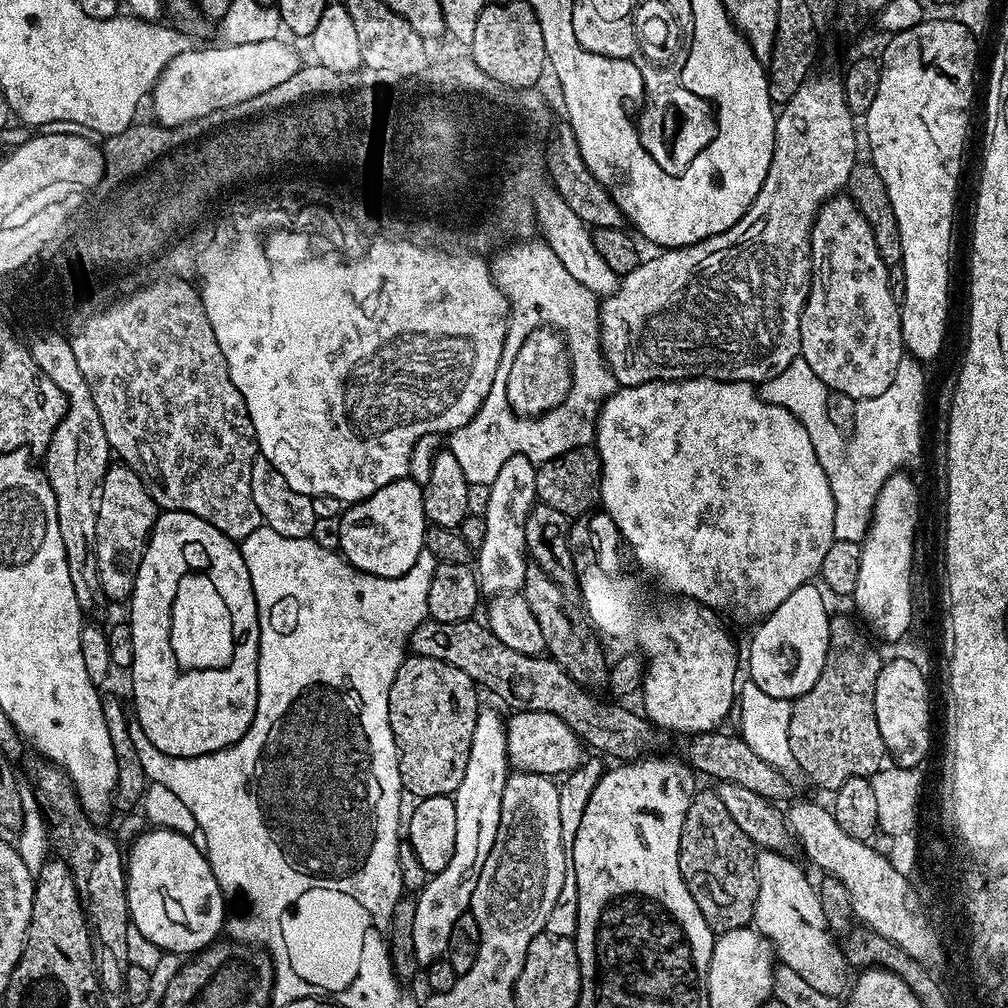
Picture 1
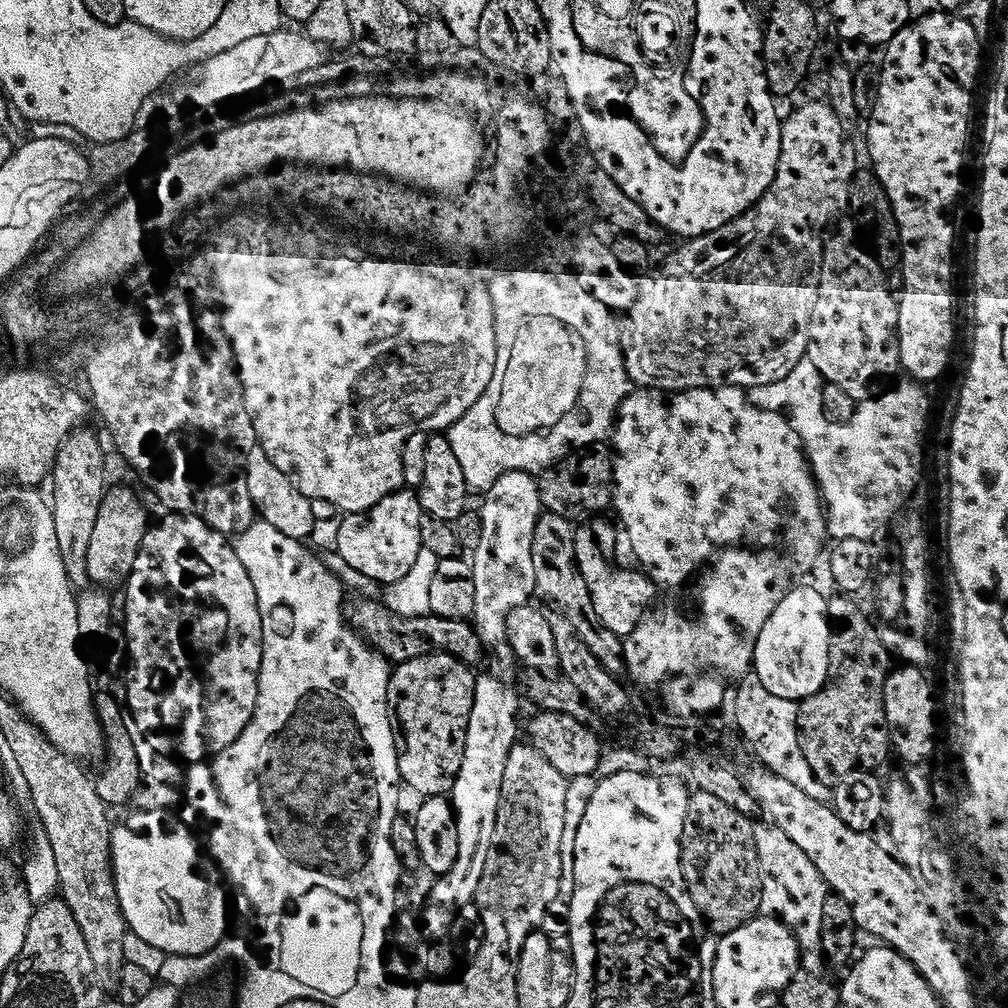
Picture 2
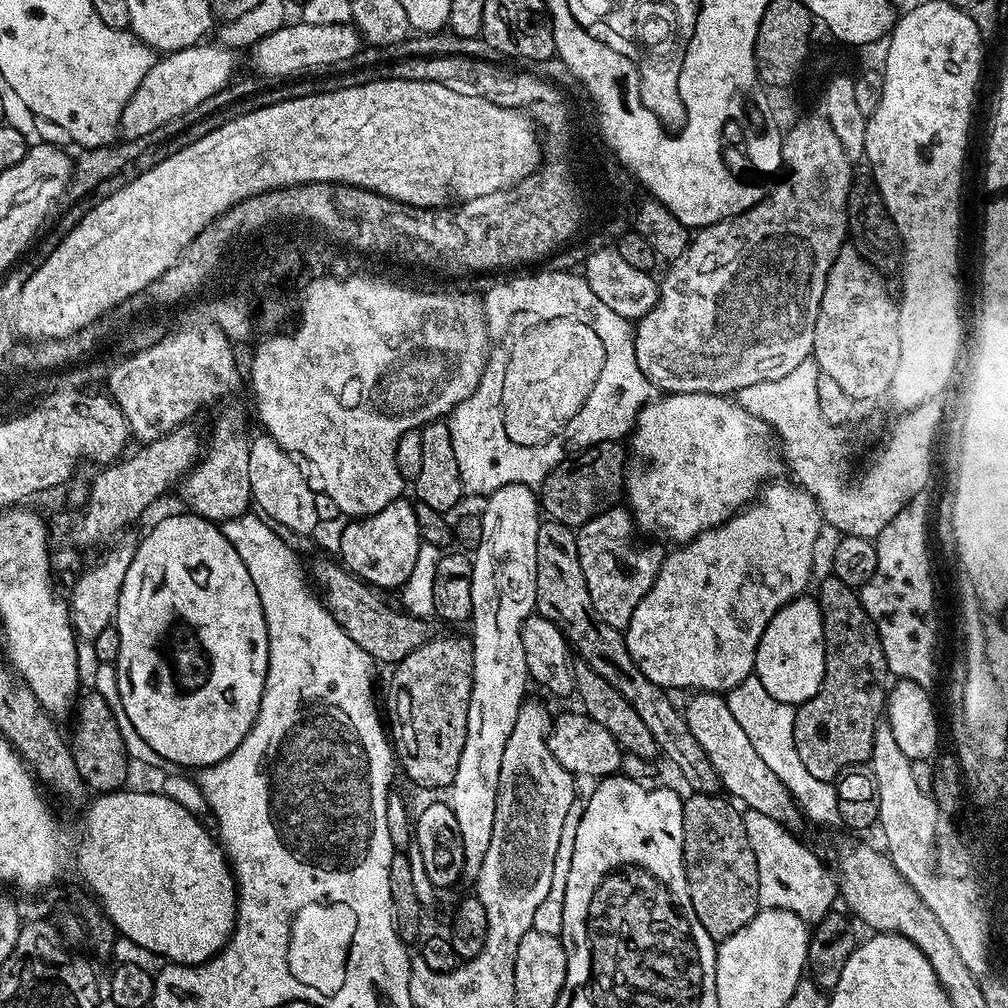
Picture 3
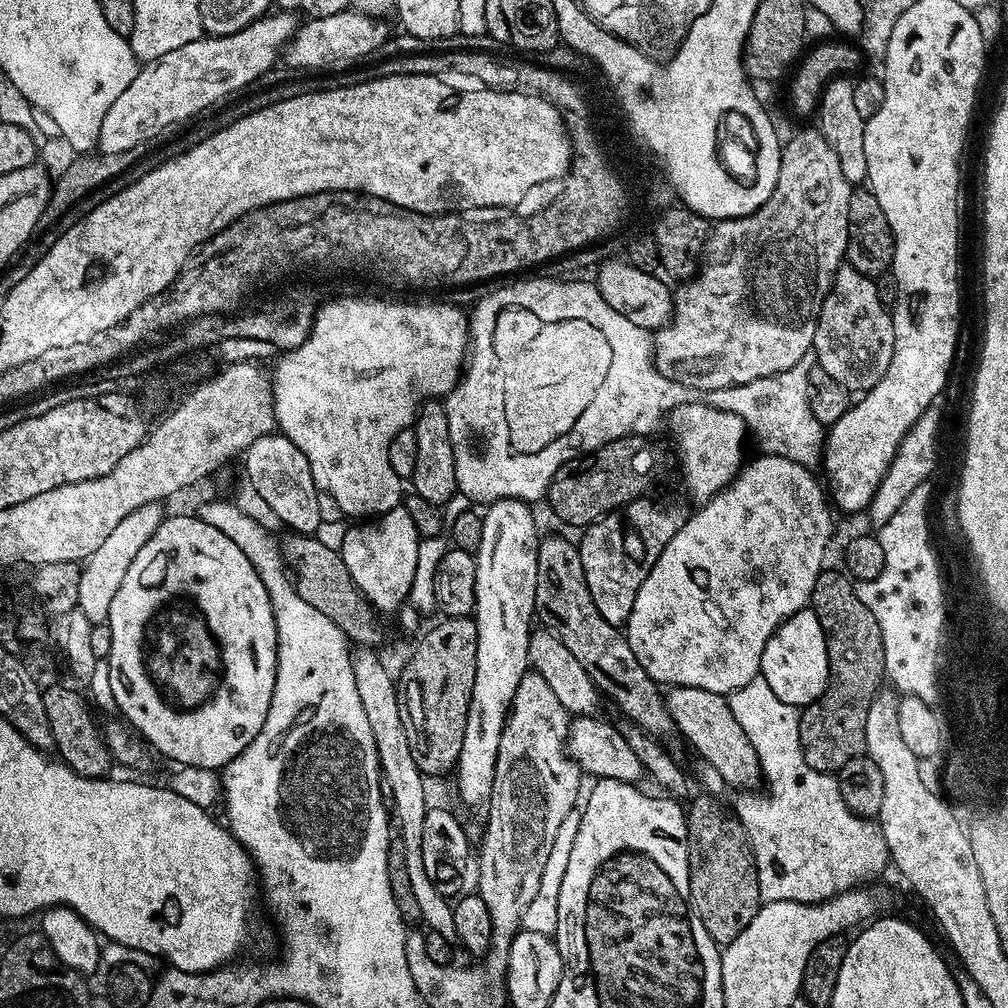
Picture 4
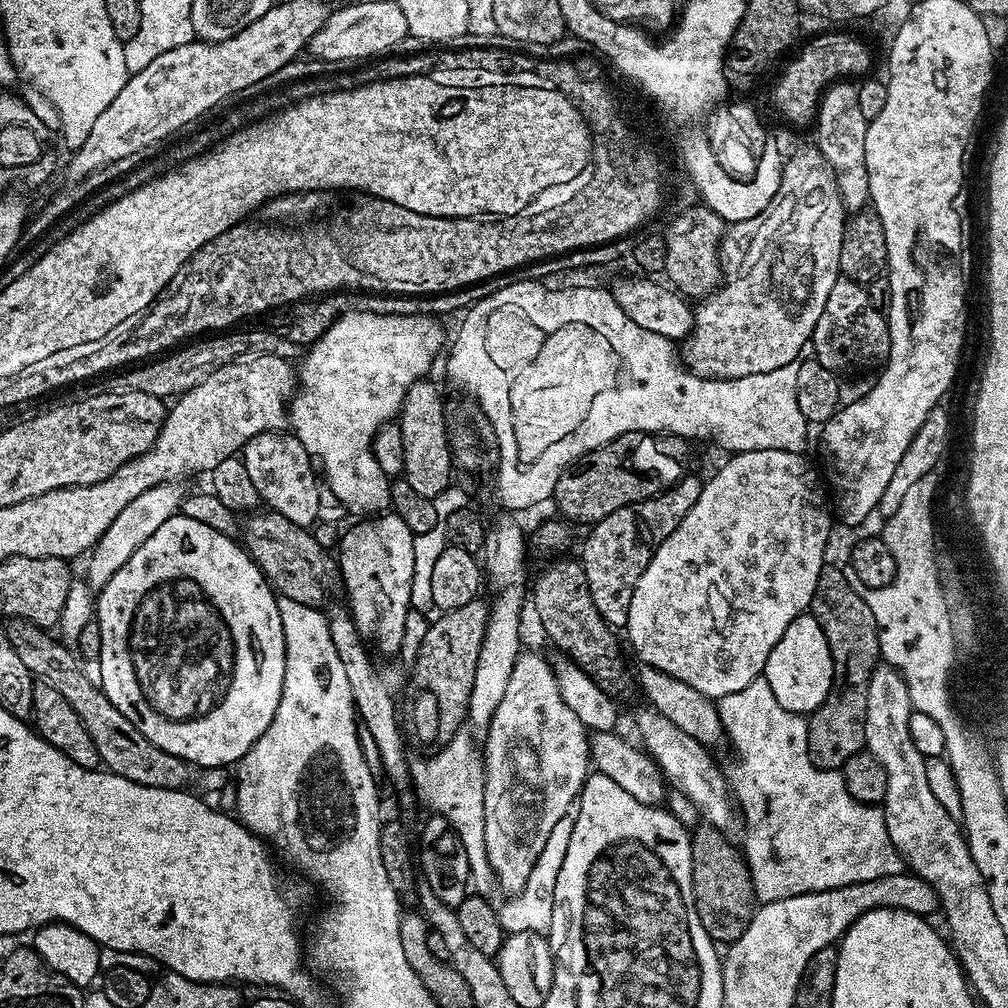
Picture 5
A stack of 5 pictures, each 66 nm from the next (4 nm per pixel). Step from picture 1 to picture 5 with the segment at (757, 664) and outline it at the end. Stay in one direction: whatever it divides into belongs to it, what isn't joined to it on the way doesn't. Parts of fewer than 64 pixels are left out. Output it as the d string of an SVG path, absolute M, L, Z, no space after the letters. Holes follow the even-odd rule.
M811 614L794 618L794 622L786 626L786 634L778 638L778 646L774 646L770 658L766 658L762 678L770 690L774 690L774 698L778 698L780 705L791 712L811 714L826 699L832 688L830 646L826 634L822 634L822 626L818 626Z

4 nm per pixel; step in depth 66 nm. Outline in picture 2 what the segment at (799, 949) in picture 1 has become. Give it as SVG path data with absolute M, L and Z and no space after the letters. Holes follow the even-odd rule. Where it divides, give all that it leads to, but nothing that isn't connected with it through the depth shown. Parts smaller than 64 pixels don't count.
M757 823L753 830L757 846L758 866L761 870L760 912L765 916L779 918L787 924L796 938L796 946L802 953L802 968L807 973L819 973L826 961L820 951L820 923L822 922L822 902L830 889L828 883L818 874L814 862L782 834L771 823Z

